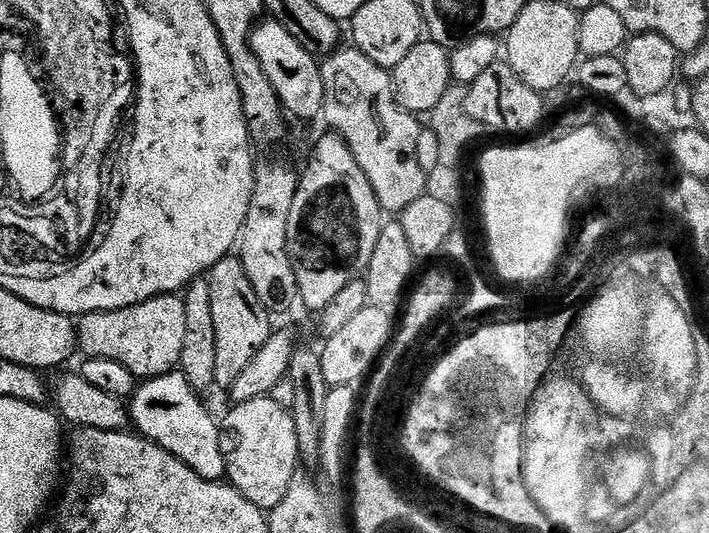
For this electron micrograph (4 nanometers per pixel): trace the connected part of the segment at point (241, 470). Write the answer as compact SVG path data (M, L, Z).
M268 396L242 402L231 410L222 420L226 433L227 479L254 506L265 510L276 508L286 498L286 490L290 490L290 482L298 474L296 466L301 463L292 413Z

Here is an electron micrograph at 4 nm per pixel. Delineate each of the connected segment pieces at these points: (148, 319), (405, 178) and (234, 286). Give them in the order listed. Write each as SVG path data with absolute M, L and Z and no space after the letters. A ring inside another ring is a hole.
M179 295L155 296L122 310L91 312L79 317L76 343L88 358L106 358L126 366L137 378L165 376L179 365L186 339L186 306Z
M341 47L320 68L325 86L323 122L348 143L358 166L362 166L362 174L370 178L381 209L392 212L388 214L403 212L410 202L425 195L424 187L428 184L415 156L420 144L421 121L395 100L389 69L370 62L356 47Z
M229 254L222 258L207 272L206 279L210 286L210 307L214 313L214 346L216 347L214 378L219 387L228 390L231 389L234 378L238 378L238 374L242 374L242 370L250 366L250 358L254 358L254 354L258 354L258 350L262 350L262 346L266 346L266 342L272 337L273 317L268 309L262 306L262 302L258 302L254 294L254 286L250 286L250 278L246 278L246 270L242 266L239 255Z

